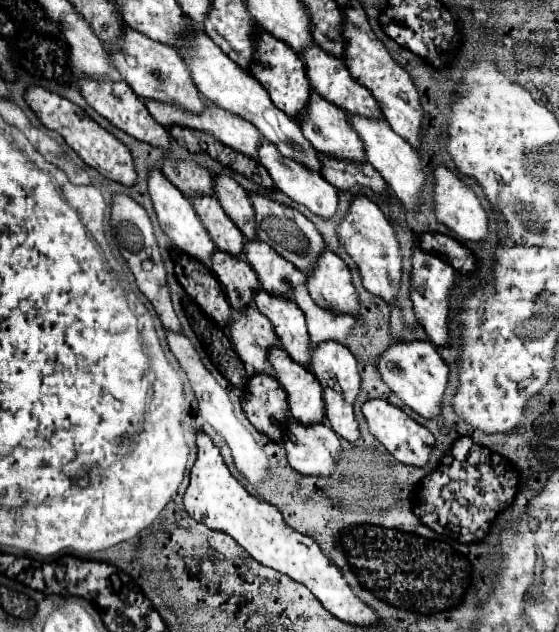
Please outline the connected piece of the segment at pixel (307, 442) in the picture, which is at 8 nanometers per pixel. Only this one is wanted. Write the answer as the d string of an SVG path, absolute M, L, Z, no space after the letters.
M288 421L284 429L284 449L288 463L302 475L322 475L334 471L342 455L340 437L324 423L302 425Z

